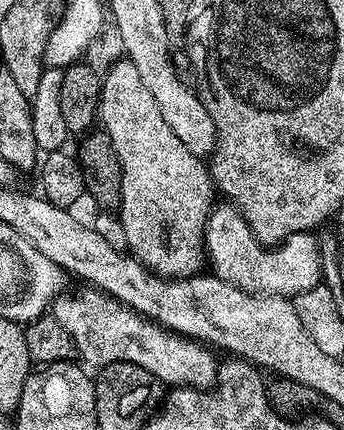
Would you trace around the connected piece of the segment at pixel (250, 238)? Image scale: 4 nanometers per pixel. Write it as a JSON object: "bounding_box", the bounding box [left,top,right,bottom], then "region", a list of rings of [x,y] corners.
{"bounding_box":[205,200,322,300],"region":[[[221,200],[209,211],[209,219],[205,222],[207,266],[216,277],[249,294],[274,294],[293,300],[322,281],[322,247],[317,246],[312,237],[314,235],[309,232],[290,234],[278,245],[265,246],[246,226],[237,207],[228,200]]]}

